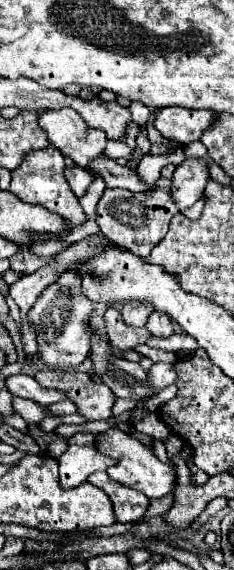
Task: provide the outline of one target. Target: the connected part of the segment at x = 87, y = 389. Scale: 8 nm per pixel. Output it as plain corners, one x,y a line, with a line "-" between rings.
39,371
35,379
43,387
65,391
69,399
79,407
79,413
89,421
107,419
117,399
113,391
105,387
105,383
95,383
89,373
81,371
61,371
61,375
53,375
53,371

